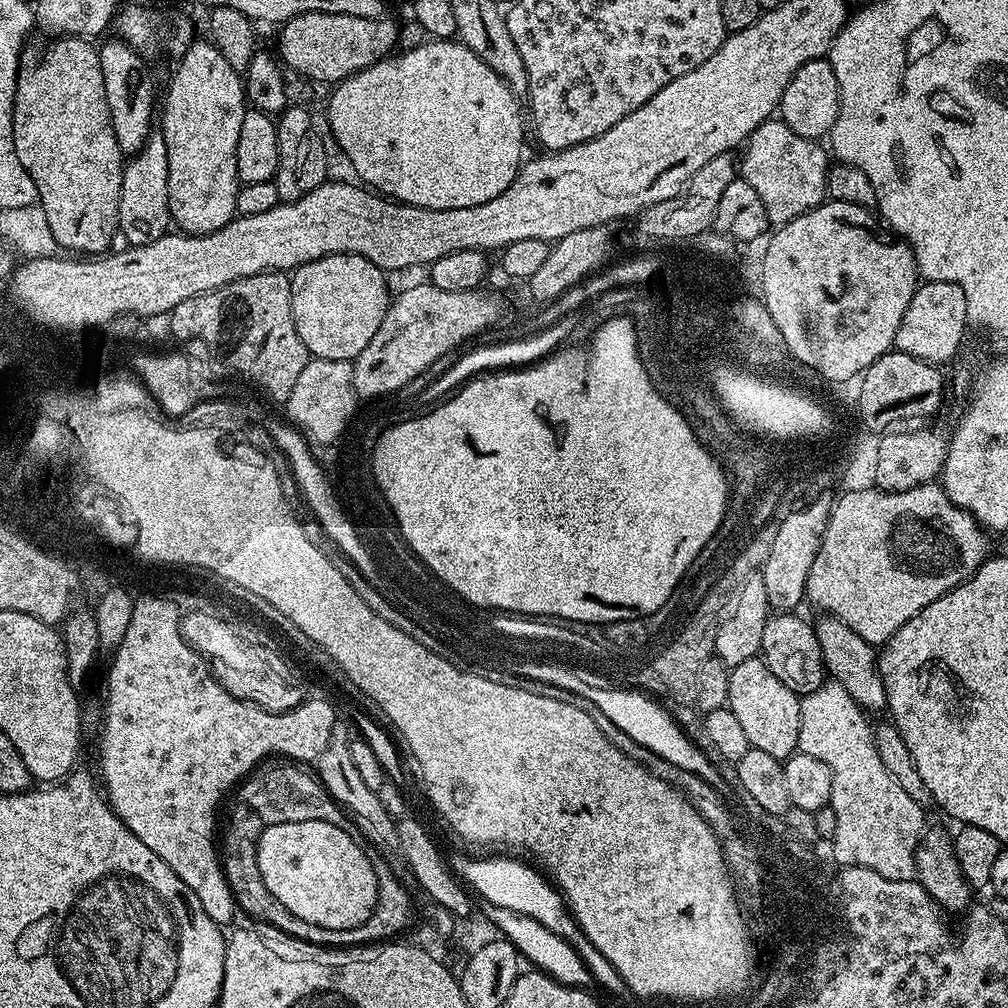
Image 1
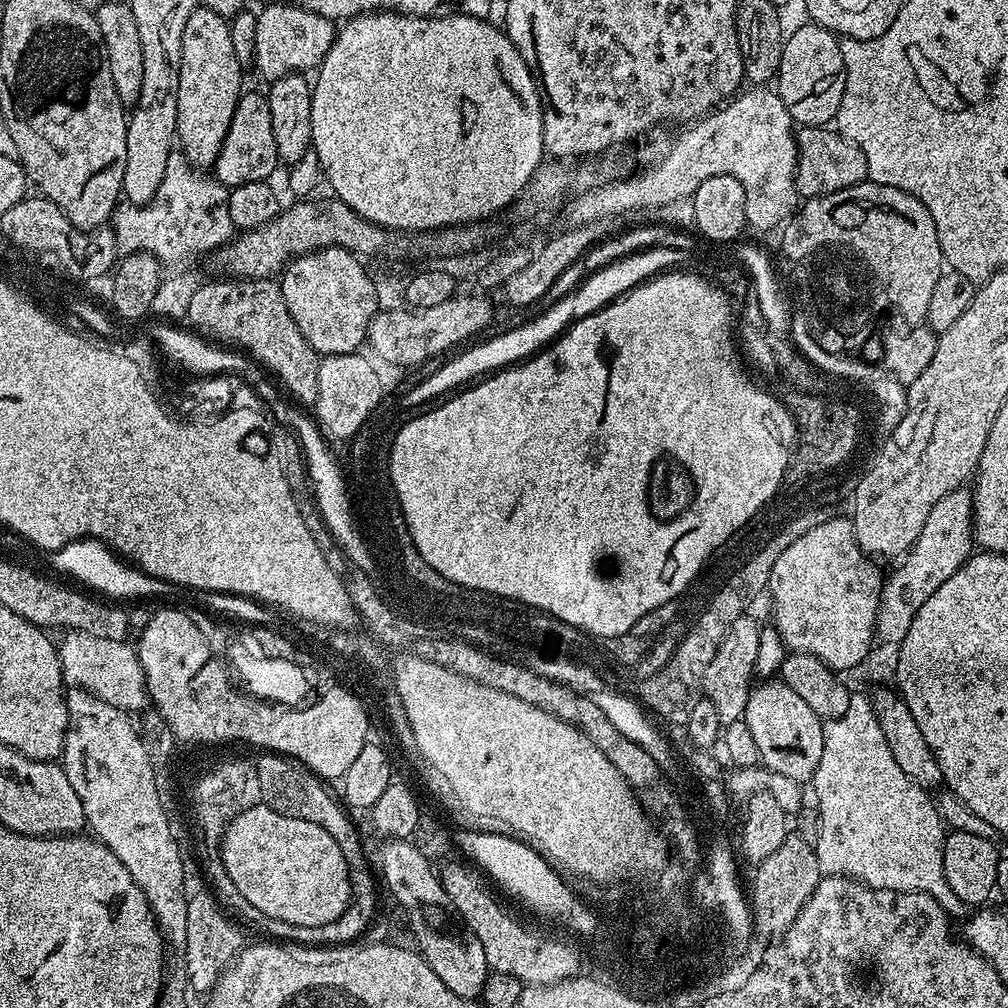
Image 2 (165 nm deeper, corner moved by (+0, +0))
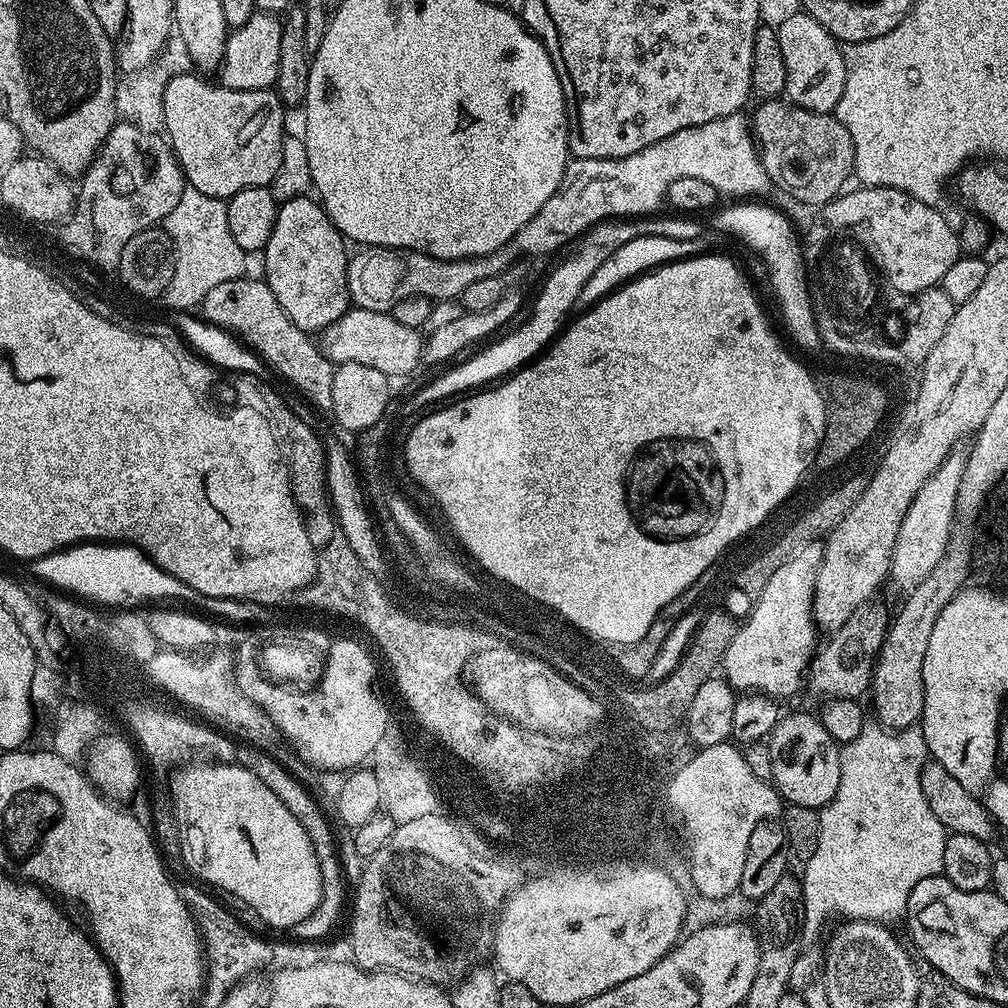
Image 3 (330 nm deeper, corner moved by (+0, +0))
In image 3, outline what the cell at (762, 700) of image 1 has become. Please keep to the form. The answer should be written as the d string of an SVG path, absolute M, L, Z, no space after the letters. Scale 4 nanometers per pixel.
M796 712L793 716L781 715L772 735L766 741L770 750L770 762L772 763L771 783L777 792L789 805L822 809L838 794L838 786L842 778L842 766L840 765L841 745L836 743L830 734L826 734L826 726L815 715L807 716L804 712Z

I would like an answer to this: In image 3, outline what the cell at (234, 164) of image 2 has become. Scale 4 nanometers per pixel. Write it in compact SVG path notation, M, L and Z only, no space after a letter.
M169 75L165 82L163 131L184 172L187 187L226 202L247 188L268 188L271 185L282 162L286 105L272 88L234 90L213 84L204 80L188 80L184 84L182 77Z

